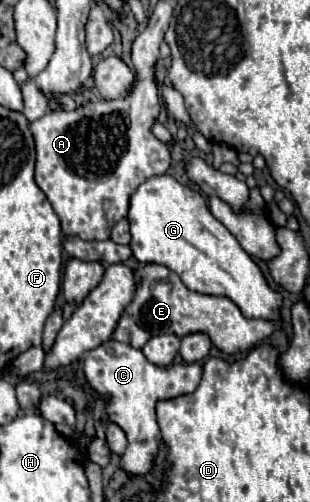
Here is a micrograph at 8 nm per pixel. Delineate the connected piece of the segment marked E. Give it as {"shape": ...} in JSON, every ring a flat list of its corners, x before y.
{"shape":[[144,265,134,271,138,277,136,293,130,305,122,311,120,321,112,333,114,341,142,349,150,337,156,335,176,335,178,339,190,333,208,333,212,347,226,355,246,353,254,349,260,341,268,339,272,333,282,329,282,317,278,319,248,319,242,315,238,305,228,297,202,295,190,291,180,277,164,265]]}

